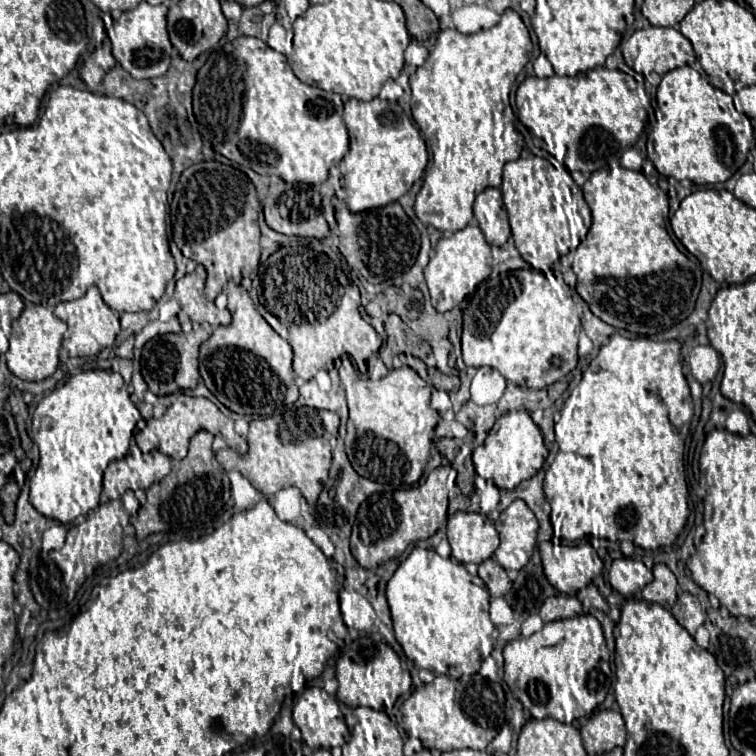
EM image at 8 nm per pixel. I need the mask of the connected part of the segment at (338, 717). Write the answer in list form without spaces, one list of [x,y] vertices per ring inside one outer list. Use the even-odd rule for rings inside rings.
[[[305,688],[293,706],[293,722],[309,748],[331,750],[349,740],[349,728],[339,704],[323,688]]]

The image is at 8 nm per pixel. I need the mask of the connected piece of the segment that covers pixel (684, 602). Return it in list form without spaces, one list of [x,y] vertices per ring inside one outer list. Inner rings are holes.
[[[681,592],[677,596],[677,602],[671,608],[671,614],[691,636],[705,622],[705,612],[701,610],[699,600],[693,594],[687,594],[687,592]]]

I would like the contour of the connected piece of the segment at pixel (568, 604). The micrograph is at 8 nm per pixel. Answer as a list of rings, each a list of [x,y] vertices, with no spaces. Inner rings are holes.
[[[559,594],[551,596],[543,602],[539,616],[543,618],[543,622],[553,622],[553,620],[561,620],[561,618],[571,618],[583,612],[583,606],[577,598],[567,596],[567,594]]]

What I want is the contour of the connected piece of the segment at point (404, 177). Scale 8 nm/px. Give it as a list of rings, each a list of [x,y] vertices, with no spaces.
[[[351,98],[345,104],[343,120],[349,130],[351,150],[341,160],[339,168],[343,174],[343,188],[347,192],[345,202],[349,210],[363,212],[369,208],[381,208],[407,194],[413,182],[423,176],[427,166],[427,148],[403,108],[397,102],[381,98],[373,98],[369,102]]]

